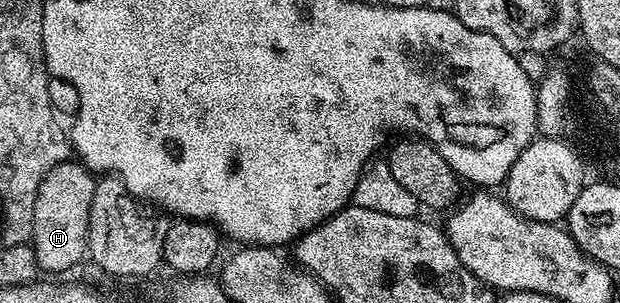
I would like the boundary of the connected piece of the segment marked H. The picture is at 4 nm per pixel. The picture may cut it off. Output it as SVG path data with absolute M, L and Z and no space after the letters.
M80 161L57 163L48 177L40 181L40 189L36 192L32 246L43 272L70 271L81 261L82 255L84 259L87 254L86 238L95 182L95 172L88 170Z

